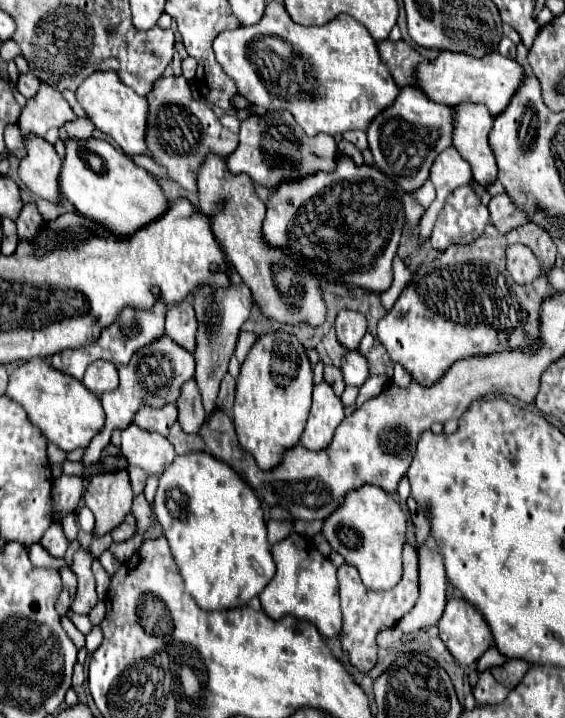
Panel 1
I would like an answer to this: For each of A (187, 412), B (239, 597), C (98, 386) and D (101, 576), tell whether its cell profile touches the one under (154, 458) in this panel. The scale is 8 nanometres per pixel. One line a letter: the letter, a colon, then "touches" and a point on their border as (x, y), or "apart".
A: apart
B: touches (167, 464)
C: apart
D: apart

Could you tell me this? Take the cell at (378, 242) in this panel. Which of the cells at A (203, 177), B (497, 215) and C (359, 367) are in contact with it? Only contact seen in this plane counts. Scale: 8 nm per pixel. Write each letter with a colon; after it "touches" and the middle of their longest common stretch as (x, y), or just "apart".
A: touches (283, 251)
B: apart
C: apart

